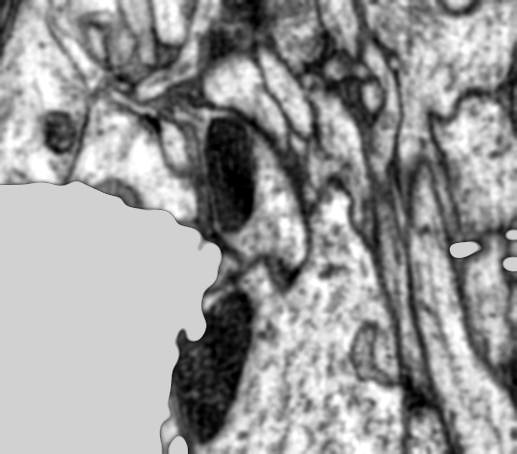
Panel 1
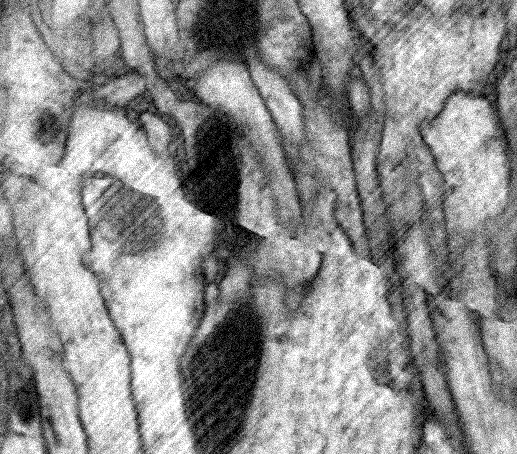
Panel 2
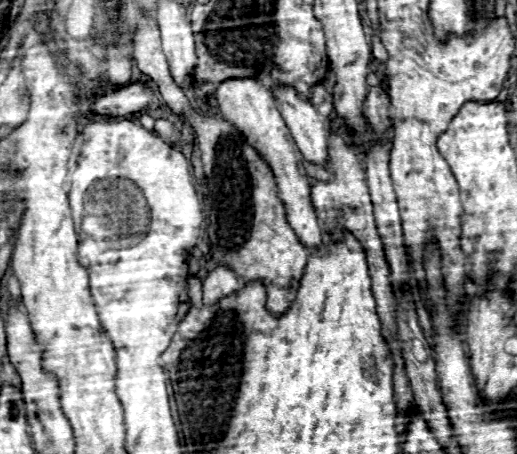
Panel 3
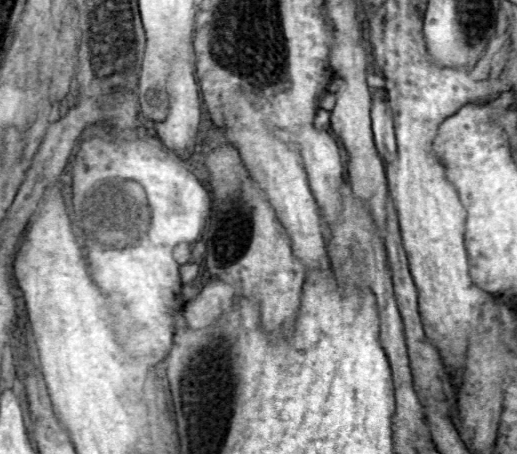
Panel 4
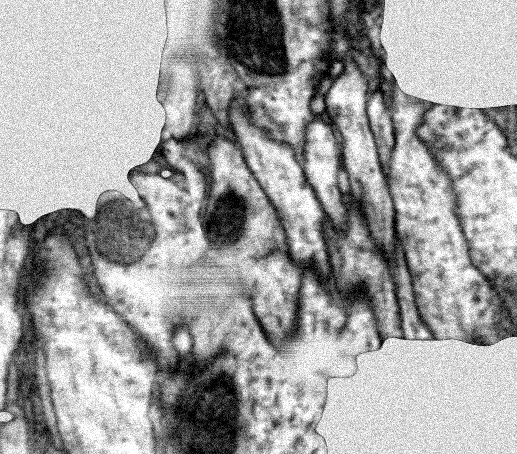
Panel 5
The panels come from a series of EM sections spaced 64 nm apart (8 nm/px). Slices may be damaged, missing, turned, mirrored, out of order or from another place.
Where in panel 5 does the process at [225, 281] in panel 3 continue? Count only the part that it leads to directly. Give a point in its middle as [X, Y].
[214, 332]

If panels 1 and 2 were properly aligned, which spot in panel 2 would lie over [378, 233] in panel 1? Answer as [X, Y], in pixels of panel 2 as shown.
[364, 228]

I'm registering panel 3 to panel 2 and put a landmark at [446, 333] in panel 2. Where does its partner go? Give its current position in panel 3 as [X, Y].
[432, 328]

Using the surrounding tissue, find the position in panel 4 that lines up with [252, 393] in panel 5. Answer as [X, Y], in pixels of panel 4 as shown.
[257, 411]

